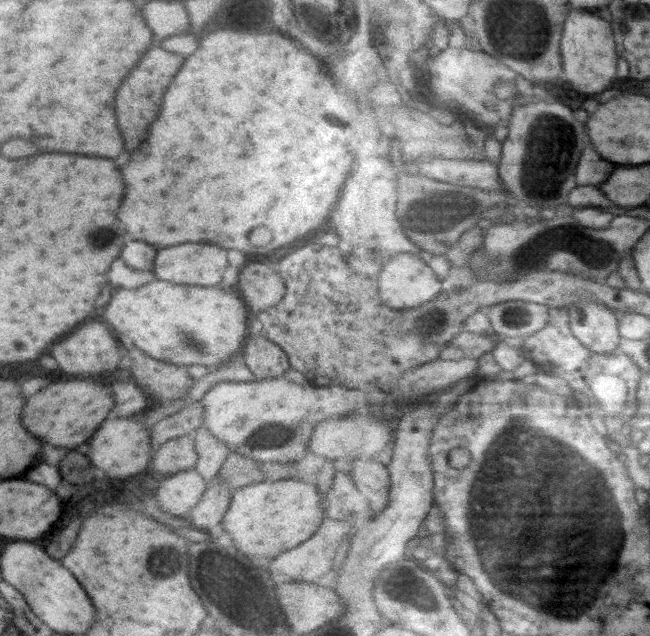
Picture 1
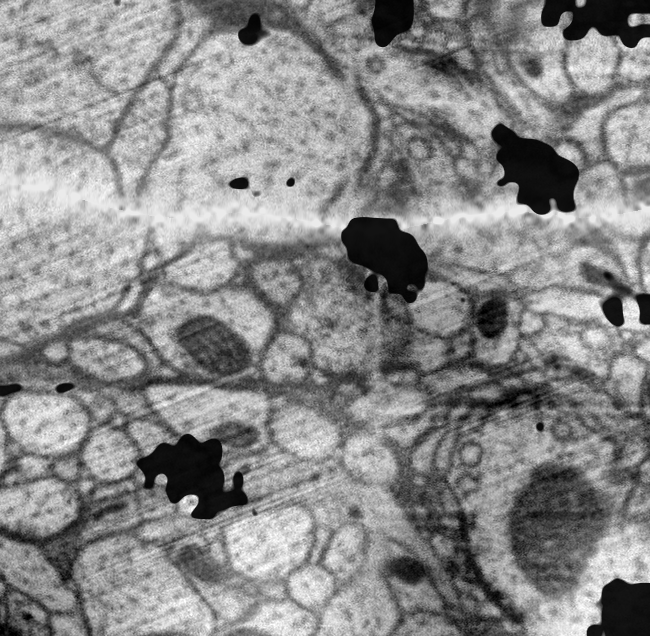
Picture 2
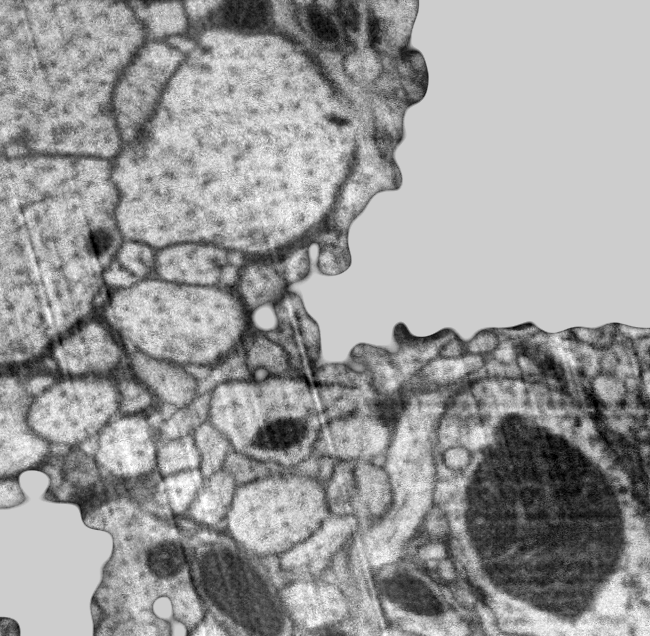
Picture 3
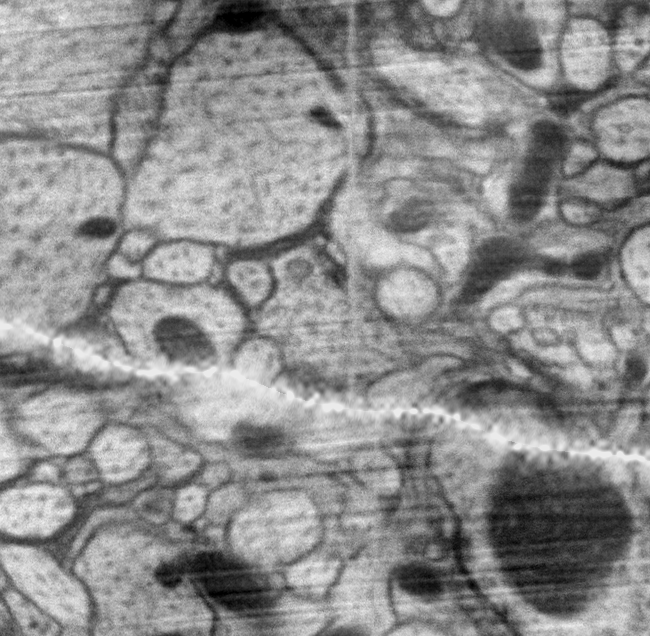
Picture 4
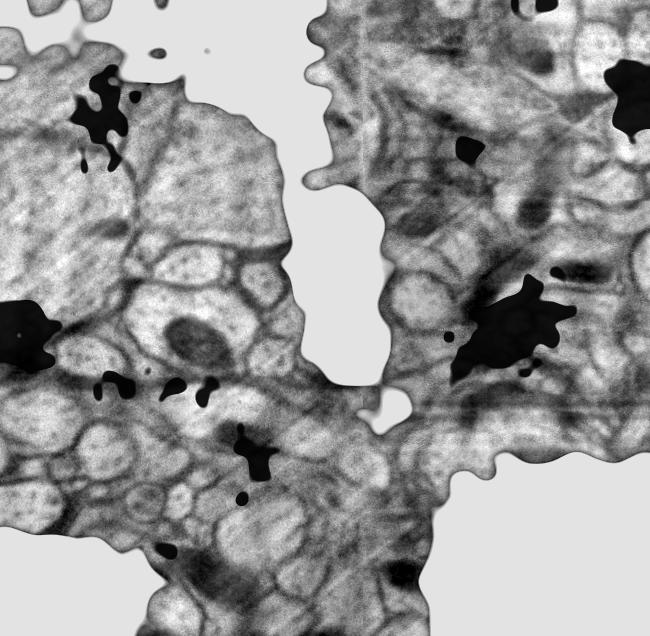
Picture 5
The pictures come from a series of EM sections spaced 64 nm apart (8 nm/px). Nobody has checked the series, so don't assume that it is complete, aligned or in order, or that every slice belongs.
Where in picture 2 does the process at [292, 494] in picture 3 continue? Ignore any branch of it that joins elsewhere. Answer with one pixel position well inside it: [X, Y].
[267, 547]

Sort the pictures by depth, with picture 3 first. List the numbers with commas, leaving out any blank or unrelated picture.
3, 1, 4, 5, 2

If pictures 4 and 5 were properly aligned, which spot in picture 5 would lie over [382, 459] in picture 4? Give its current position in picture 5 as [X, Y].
[371, 457]

